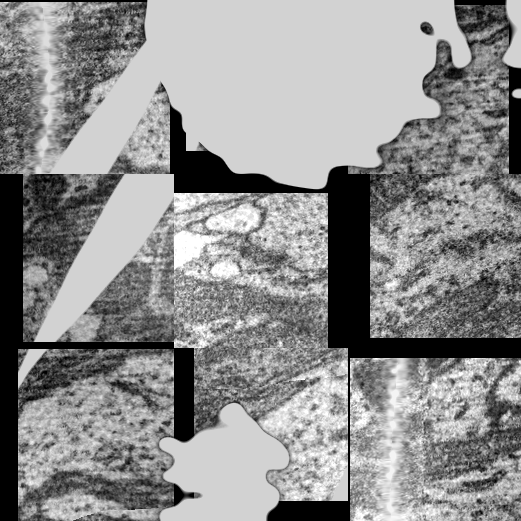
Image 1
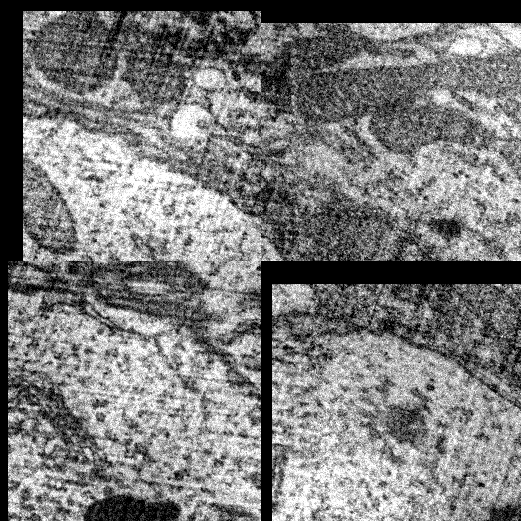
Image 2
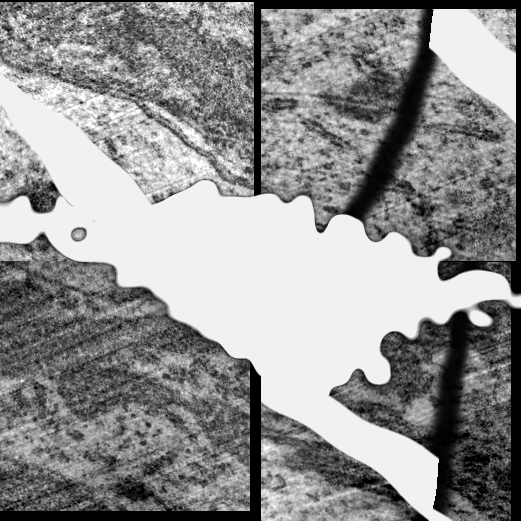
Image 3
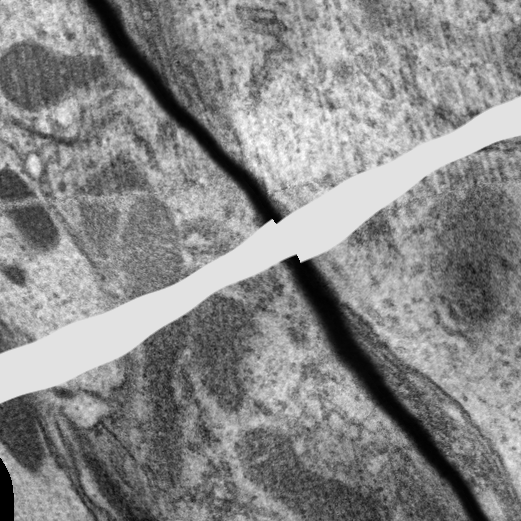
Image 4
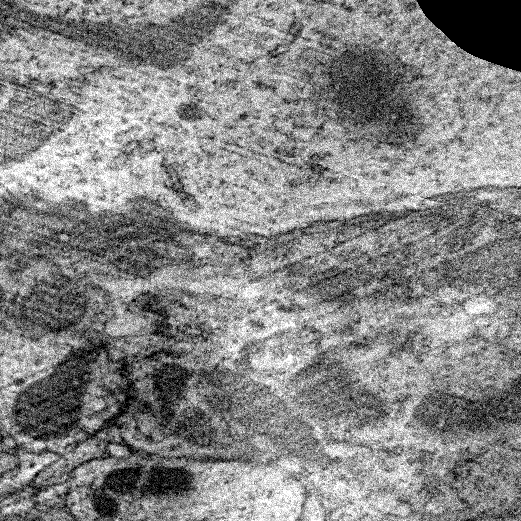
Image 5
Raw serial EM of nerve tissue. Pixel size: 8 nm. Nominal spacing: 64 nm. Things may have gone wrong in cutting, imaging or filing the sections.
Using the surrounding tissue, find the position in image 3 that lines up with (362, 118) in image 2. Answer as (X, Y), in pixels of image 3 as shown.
(48, 371)

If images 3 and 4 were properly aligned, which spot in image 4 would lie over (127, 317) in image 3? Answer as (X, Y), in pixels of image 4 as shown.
(142, 374)

